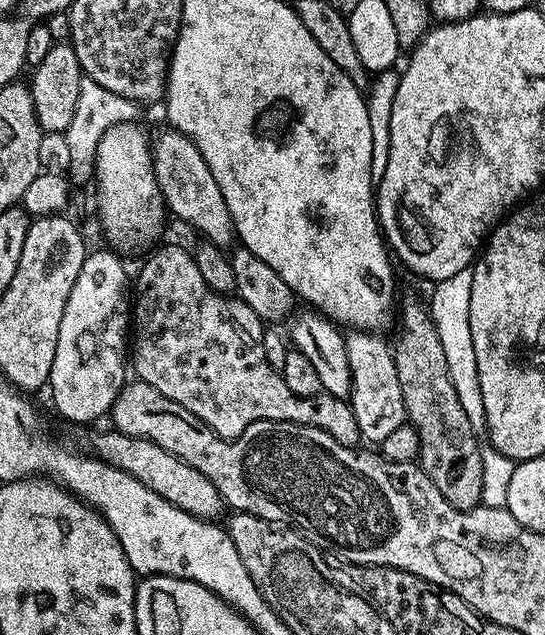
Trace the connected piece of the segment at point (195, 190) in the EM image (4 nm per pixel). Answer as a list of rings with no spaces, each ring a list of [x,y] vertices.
[[[172,129],[165,131],[161,143],[162,147],[158,146],[155,151],[155,170],[168,210],[172,214],[174,211],[189,226],[188,230],[196,233],[204,242],[232,244],[235,239],[233,217],[227,209],[227,201],[219,189],[215,173],[197,165],[195,150],[189,143],[180,142]]]

